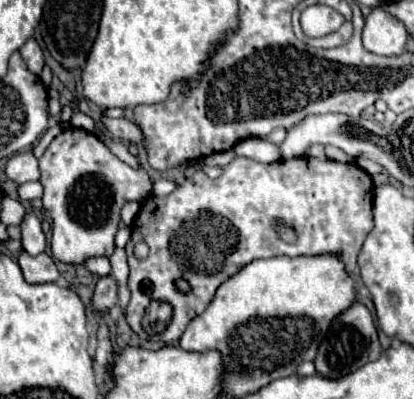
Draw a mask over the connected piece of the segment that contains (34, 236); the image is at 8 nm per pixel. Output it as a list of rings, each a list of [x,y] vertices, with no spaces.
[[[28,211],[22,221],[22,247],[30,255],[38,255],[46,249],[46,235],[42,231],[42,221],[34,211]]]

